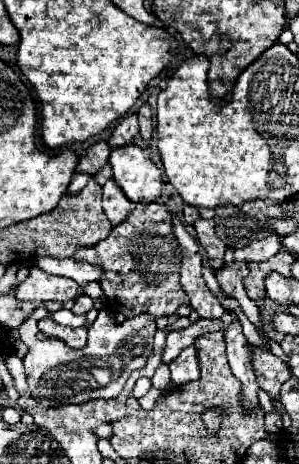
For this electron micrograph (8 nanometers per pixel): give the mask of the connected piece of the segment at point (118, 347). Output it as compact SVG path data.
M100 310L98 318L88 326L88 344L80 350L70 348L64 340L60 342L60 338L46 338L46 340L36 340L34 338L34 316L26 318L26 322L18 328L20 332L20 340L28 346L28 354L24 356L24 368L26 368L26 376L28 376L28 388L32 392L32 396L44 406L64 406L64 404L80 404L80 402L88 402L88 400L96 400L96 398L118 398L128 376L134 370L140 370L146 362L148 356L152 354L154 348L154 332L156 332L156 324L150 316L142 314L130 320L124 320L122 324L118 324L114 320L114 312L110 310Z

